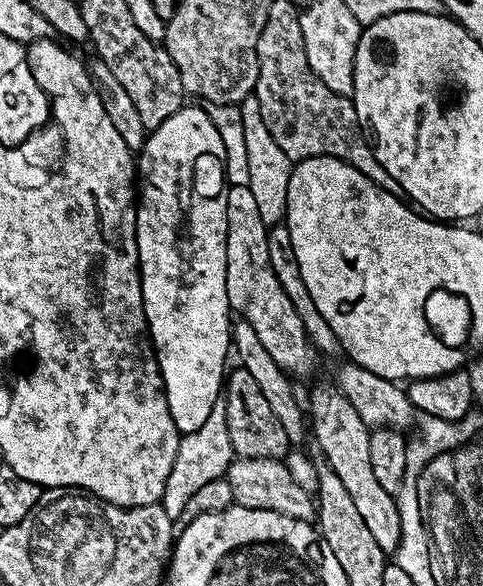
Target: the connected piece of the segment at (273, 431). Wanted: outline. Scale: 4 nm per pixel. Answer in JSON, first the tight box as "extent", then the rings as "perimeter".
{"extent":[221,366,293,460],"perimeter":[[[242,366],[232,367],[225,376],[225,395],[221,403],[225,406],[225,422],[229,426],[229,442],[233,442],[236,457],[269,458],[283,460],[293,445],[285,434],[285,426],[277,422],[265,394],[261,394],[261,386],[249,375],[249,370]]]}

